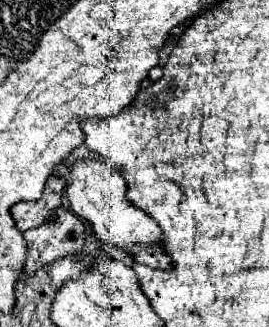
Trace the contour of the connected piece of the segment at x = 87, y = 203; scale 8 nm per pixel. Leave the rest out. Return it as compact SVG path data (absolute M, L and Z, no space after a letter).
M77 161L69 171L71 185L67 189L67 197L71 209L77 217L91 223L93 233L101 241L113 247L121 247L133 257L133 261L153 269L167 269L173 263L169 255L161 251L161 227L157 225L157 221L153 221L149 215L145 215L145 211L133 207L127 201L127 183L123 173L117 171L117 167L111 167L101 161Z

